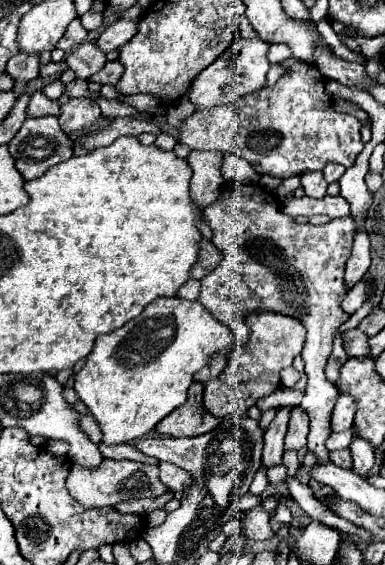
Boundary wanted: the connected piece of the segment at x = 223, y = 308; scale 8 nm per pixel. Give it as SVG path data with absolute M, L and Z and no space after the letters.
M259 185L229 186L210 206L204 208L204 220L212 228L214 246L222 252L222 262L202 278L202 290L200 290L200 302L206 306L208 312L212 312L214 318L228 324L230 330L236 336L236 342L246 344L250 336L250 328L246 326L246 316L252 312L276 312L290 318L296 318L306 328L306 344L302 352L308 384L304 390L304 398L300 408L310 416L310 434L308 434L308 452L314 452L318 464L330 462L330 452L326 450L324 442L330 436L330 414L338 400L336 386L324 376L324 368L328 362L328 356L332 354L332 340L338 328L350 318L340 308L340 302L348 294L348 286L344 282L344 266L350 256L352 236L354 236L354 222L352 218L338 218L328 224L315 226L312 224L298 224L292 216L284 214L277 198L268 190Z

